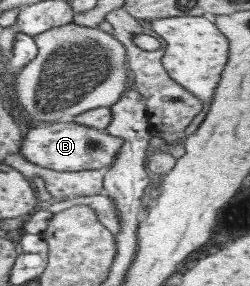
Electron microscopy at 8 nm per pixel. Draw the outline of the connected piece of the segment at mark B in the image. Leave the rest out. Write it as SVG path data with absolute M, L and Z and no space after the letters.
M72 121L55 122L29 129L21 139L18 153L31 164L57 172L104 170L114 161L121 143L121 138L107 134L103 129L95 130Z

